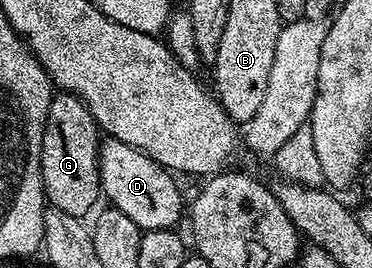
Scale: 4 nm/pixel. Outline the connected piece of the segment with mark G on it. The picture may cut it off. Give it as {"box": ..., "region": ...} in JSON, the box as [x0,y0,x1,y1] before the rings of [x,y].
{"box":[40,91,102,218],"region":[[[57,91],[48,107],[40,155],[44,195],[51,207],[62,210],[62,214],[70,214],[77,218],[84,218],[88,211],[91,213],[97,207],[96,199],[99,201],[102,196],[100,190],[101,143],[100,125],[96,123],[90,110],[72,93]]]}

